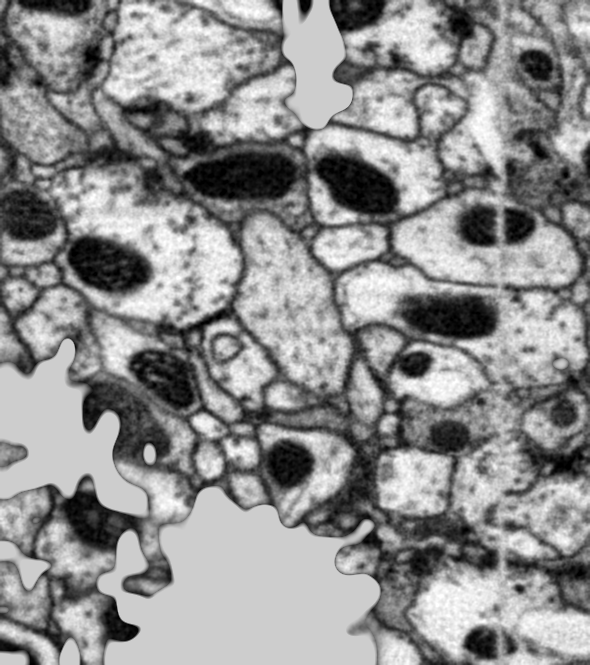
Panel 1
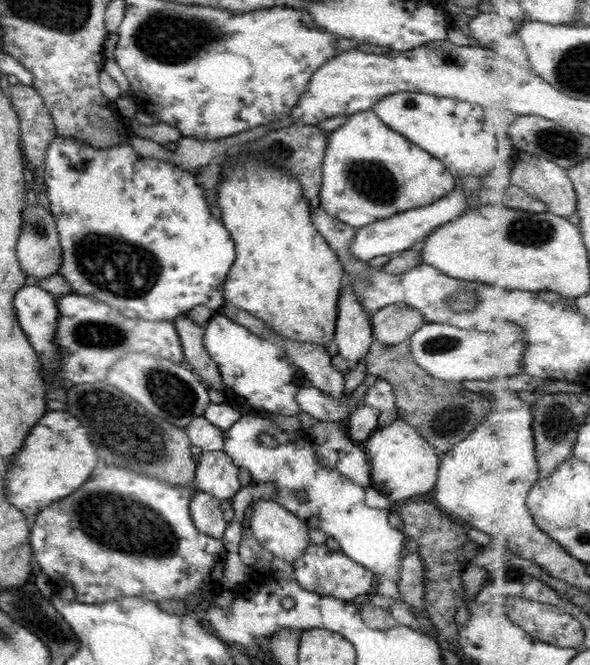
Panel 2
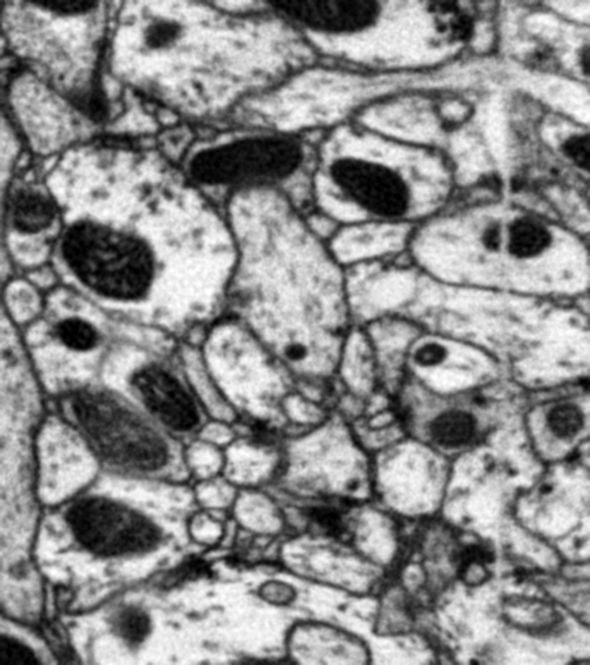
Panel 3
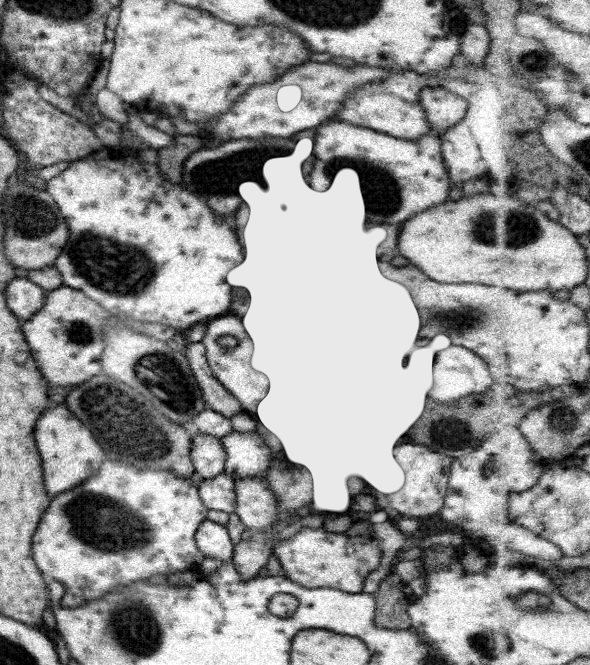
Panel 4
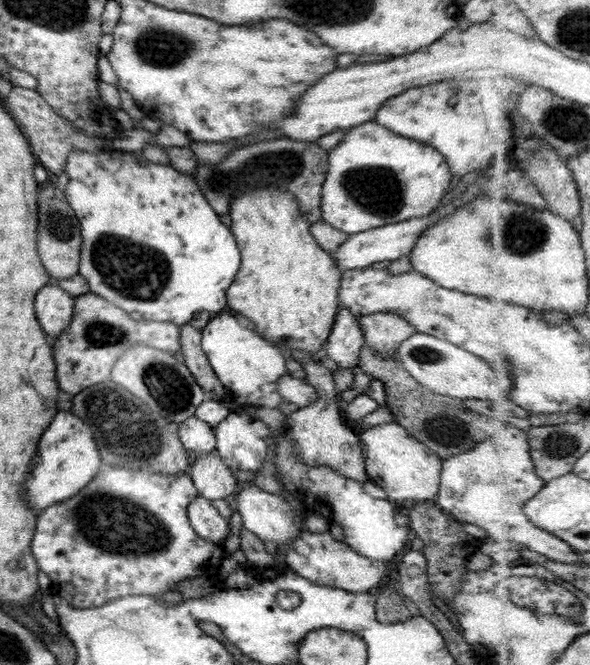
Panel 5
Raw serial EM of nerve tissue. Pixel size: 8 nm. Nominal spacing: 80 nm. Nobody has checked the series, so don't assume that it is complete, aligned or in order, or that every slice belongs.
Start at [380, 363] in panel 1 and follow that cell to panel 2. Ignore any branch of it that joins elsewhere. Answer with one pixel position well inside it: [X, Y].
[392, 325]

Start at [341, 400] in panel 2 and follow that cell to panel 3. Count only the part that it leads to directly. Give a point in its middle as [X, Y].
[299, 412]

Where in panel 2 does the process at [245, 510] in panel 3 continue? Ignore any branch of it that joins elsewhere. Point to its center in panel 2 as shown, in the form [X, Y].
[274, 528]

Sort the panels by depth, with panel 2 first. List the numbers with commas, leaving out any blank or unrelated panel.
2, 5, 3, 4, 1

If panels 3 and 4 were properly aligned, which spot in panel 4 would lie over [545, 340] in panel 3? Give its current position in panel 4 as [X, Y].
[541, 341]

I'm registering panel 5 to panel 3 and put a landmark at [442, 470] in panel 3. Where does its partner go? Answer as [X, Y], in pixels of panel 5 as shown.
[436, 466]

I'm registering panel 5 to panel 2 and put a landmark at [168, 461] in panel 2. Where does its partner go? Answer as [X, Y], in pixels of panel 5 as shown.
[163, 459]

